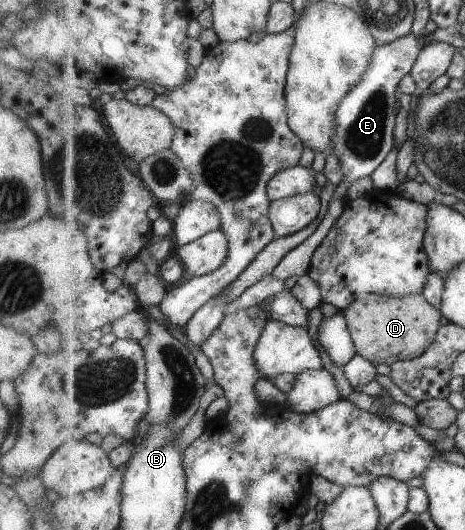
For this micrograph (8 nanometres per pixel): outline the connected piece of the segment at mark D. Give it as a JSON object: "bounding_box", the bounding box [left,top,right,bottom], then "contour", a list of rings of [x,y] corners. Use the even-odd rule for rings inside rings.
{"bounding_box":[344,293,442,366],"contour":[[[368,293],[344,310],[358,355],[375,366],[391,366],[398,361],[425,354],[441,329],[442,311],[425,300],[423,294],[390,296]]]}

